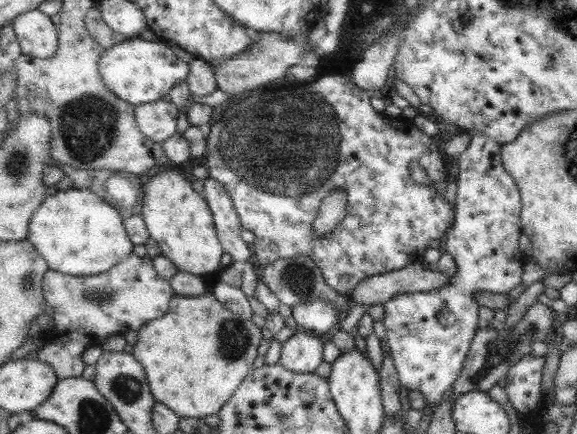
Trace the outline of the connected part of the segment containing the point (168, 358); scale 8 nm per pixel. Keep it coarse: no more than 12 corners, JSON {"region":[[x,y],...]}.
{"region":[[211,293],[175,295],[137,331],[151,393],[218,414],[262,330]]}

